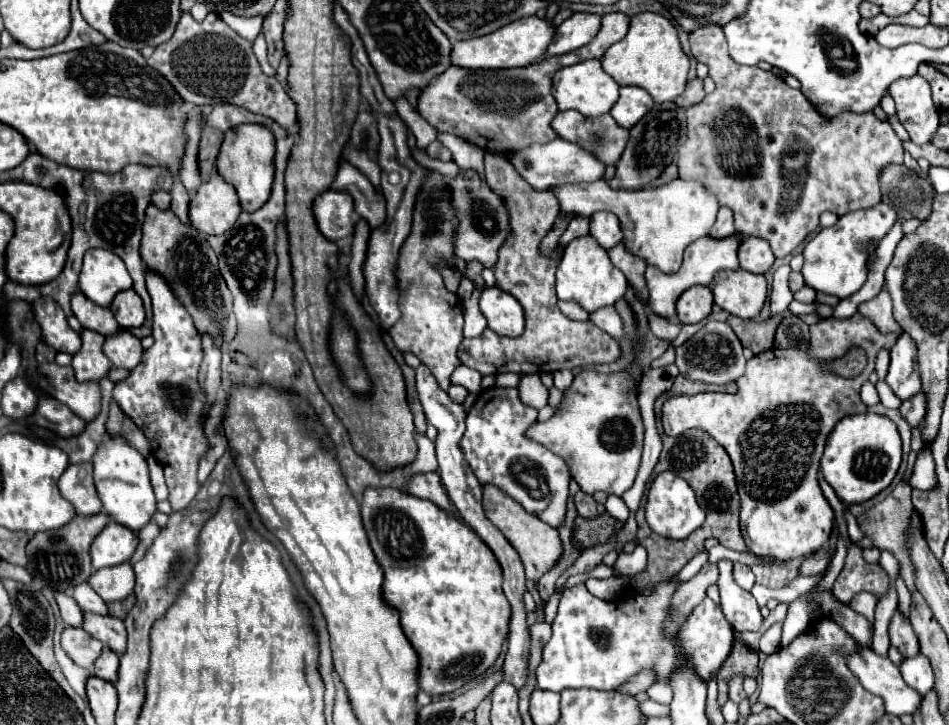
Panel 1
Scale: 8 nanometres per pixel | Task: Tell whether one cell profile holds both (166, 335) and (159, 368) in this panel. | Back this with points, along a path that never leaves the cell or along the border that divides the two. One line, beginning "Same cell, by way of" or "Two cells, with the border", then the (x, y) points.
Same cell, by way of (172, 361)

